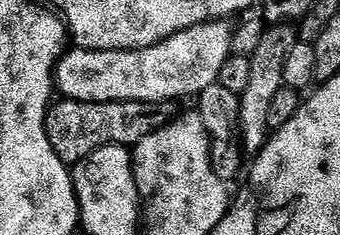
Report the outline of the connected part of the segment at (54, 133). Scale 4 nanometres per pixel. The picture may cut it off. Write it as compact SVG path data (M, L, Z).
M83 101L55 108L51 120L46 121L44 131L58 159L62 159L69 167L76 167L104 145L136 146L142 139L146 139L146 135L176 120L181 112L181 106L175 101L111 101L110 103Z

